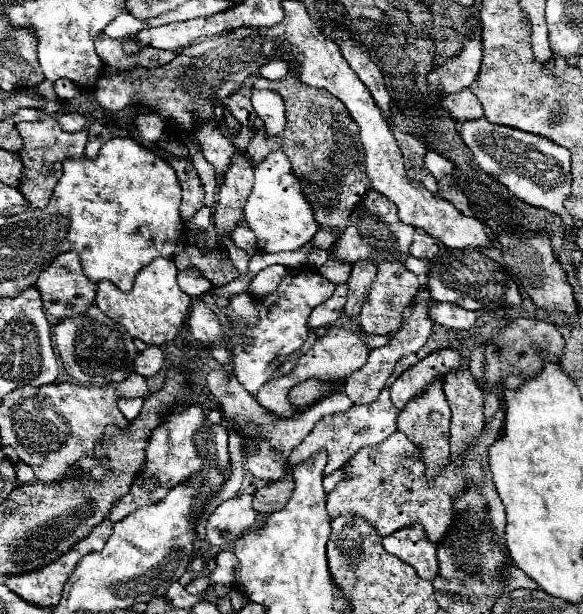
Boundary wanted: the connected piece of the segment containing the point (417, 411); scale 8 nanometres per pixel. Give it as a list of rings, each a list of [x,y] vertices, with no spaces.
[[[440,380],[430,384],[430,388],[426,388],[418,398],[410,400],[410,404],[398,416],[398,430],[404,432],[416,446],[422,448],[422,458],[424,458],[424,464],[428,466],[426,472],[434,474],[438,468],[442,468],[442,464],[446,464],[446,458],[450,454],[450,444],[448,444],[450,408],[444,398],[444,390],[442,390]]]

